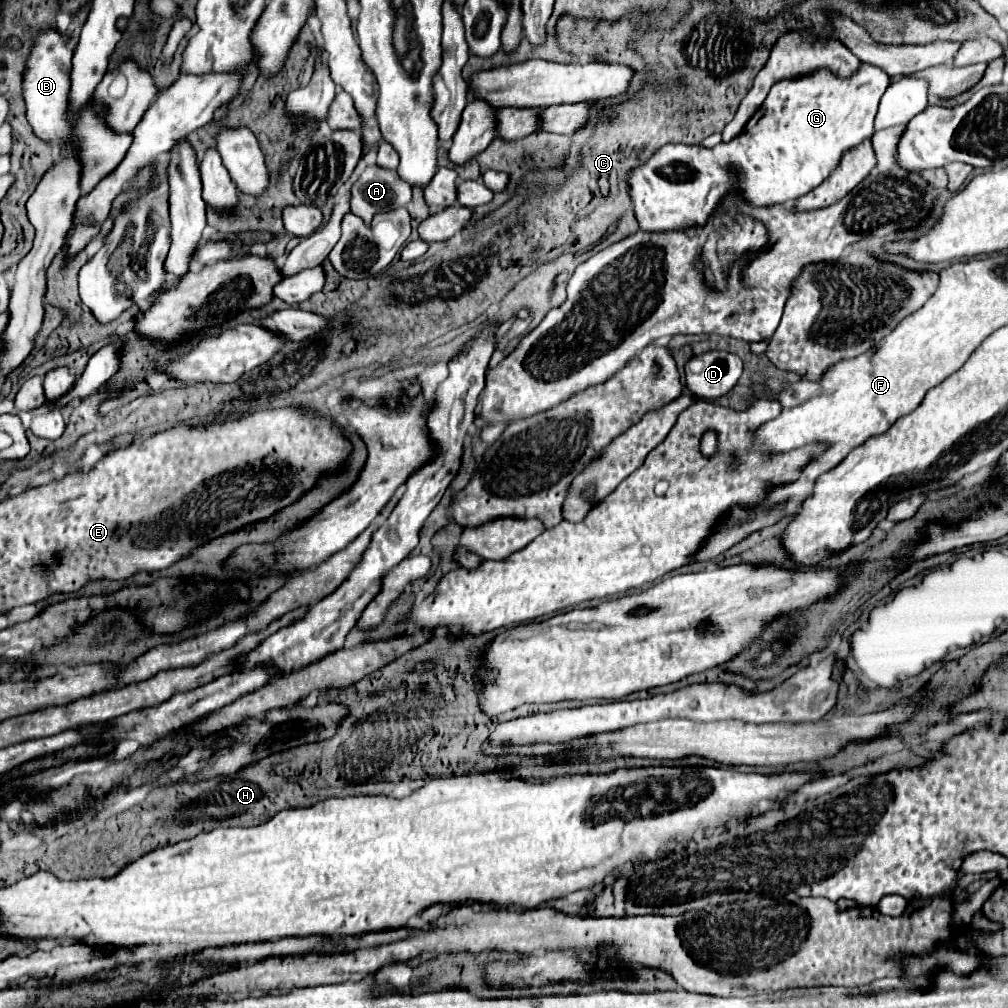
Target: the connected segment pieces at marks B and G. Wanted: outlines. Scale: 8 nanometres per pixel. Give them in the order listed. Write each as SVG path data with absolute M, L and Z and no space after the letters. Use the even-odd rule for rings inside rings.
M41 30L35 36L35 48L27 60L27 74L23 82L25 104L27 104L27 122L33 126L35 134L45 142L51 142L55 148L65 144L79 146L79 156L83 162L83 194L91 192L99 180L111 174L117 164L123 160L129 150L133 136L131 134L115 134L107 128L105 120L93 114L93 108L87 106L77 114L77 120L67 112L67 94L69 94L69 72L71 72L71 50L65 48L67 36L57 30Z
M861 64L849 78L837 78L829 70L815 70L807 76L779 80L773 84L763 106L753 114L745 130L727 144L715 148L665 144L643 166L627 172L629 198L635 208L639 226L647 232L689 230L691 226L703 226L719 200L733 188L739 188L743 196L755 206L771 206L773 202L795 202L799 196L819 186L831 170L839 164L839 158L849 148L863 142L873 134L873 120L879 108L879 100L885 94L891 78L877 66ZM729 166L735 166L731 170Z

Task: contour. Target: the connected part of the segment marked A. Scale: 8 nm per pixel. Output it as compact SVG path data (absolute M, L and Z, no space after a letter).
M367 166L351 184L351 212L365 222L369 222L379 212L389 212L401 206L407 206L411 202L411 184L399 178L397 170L387 170L381 166Z

